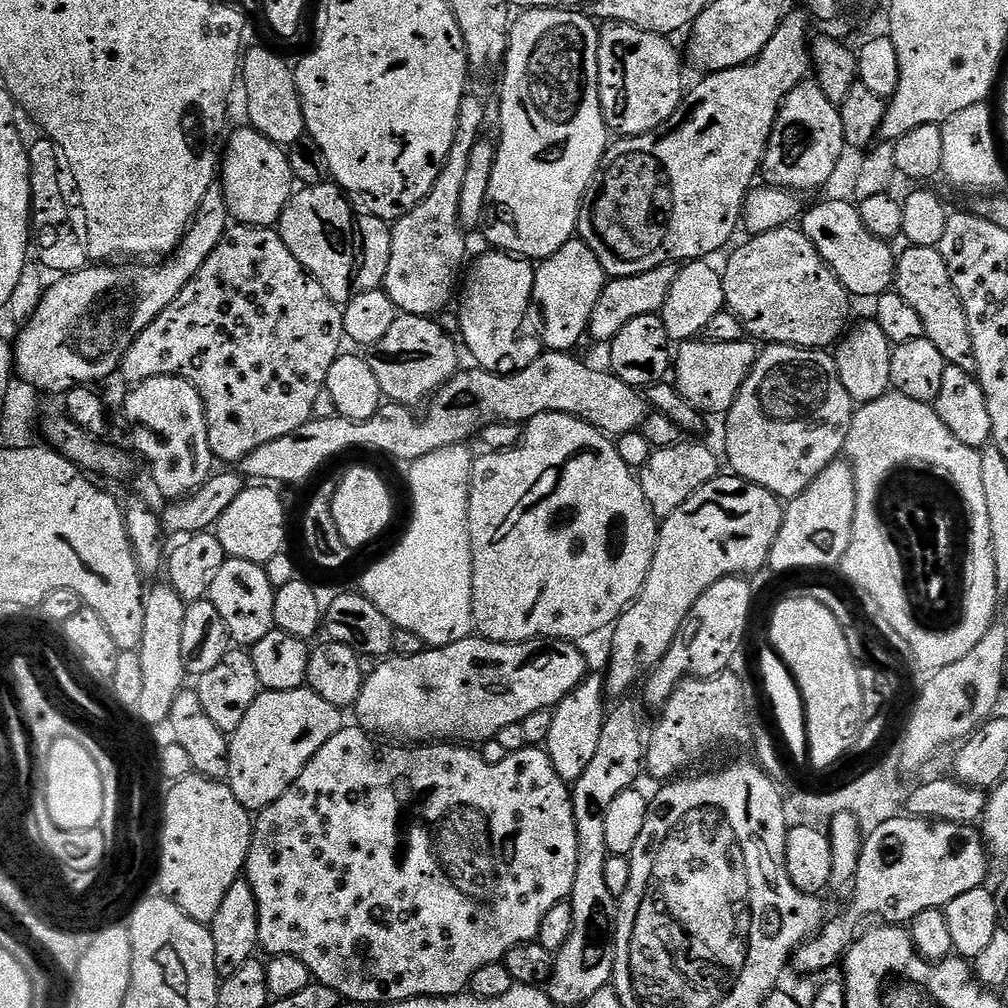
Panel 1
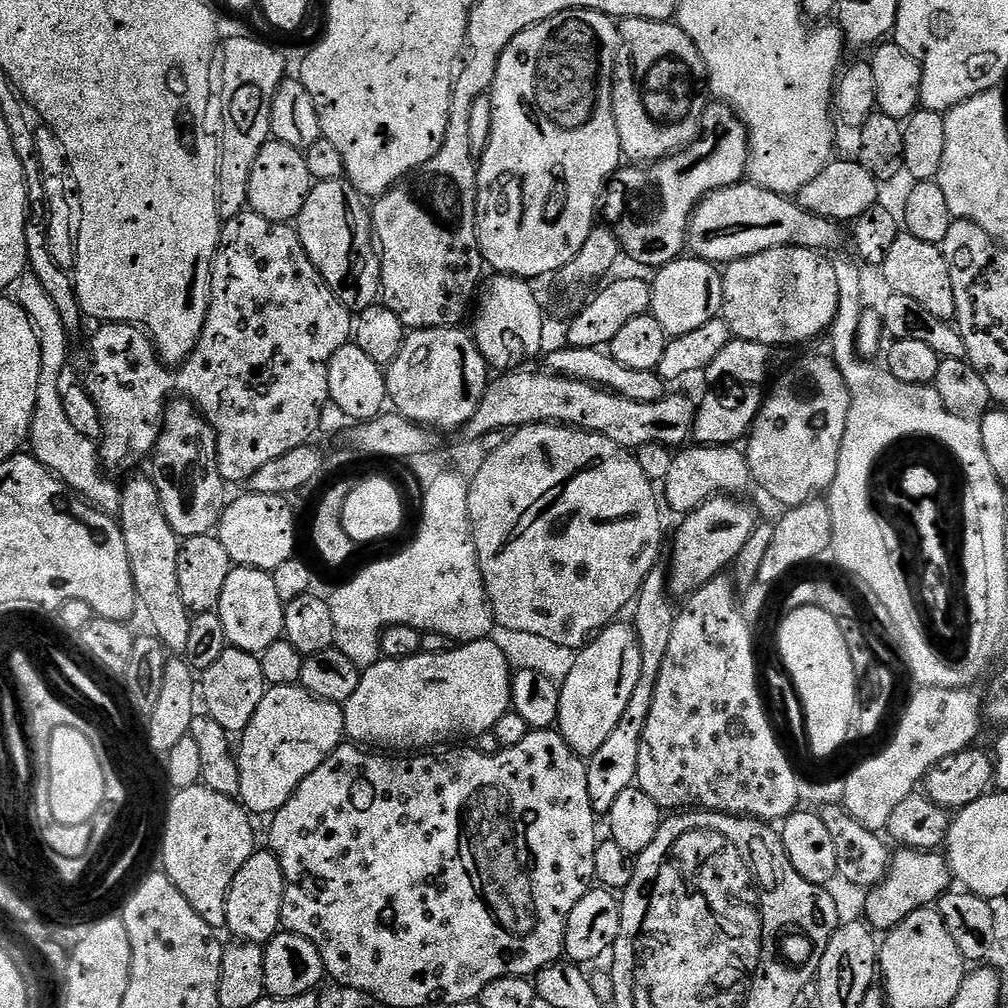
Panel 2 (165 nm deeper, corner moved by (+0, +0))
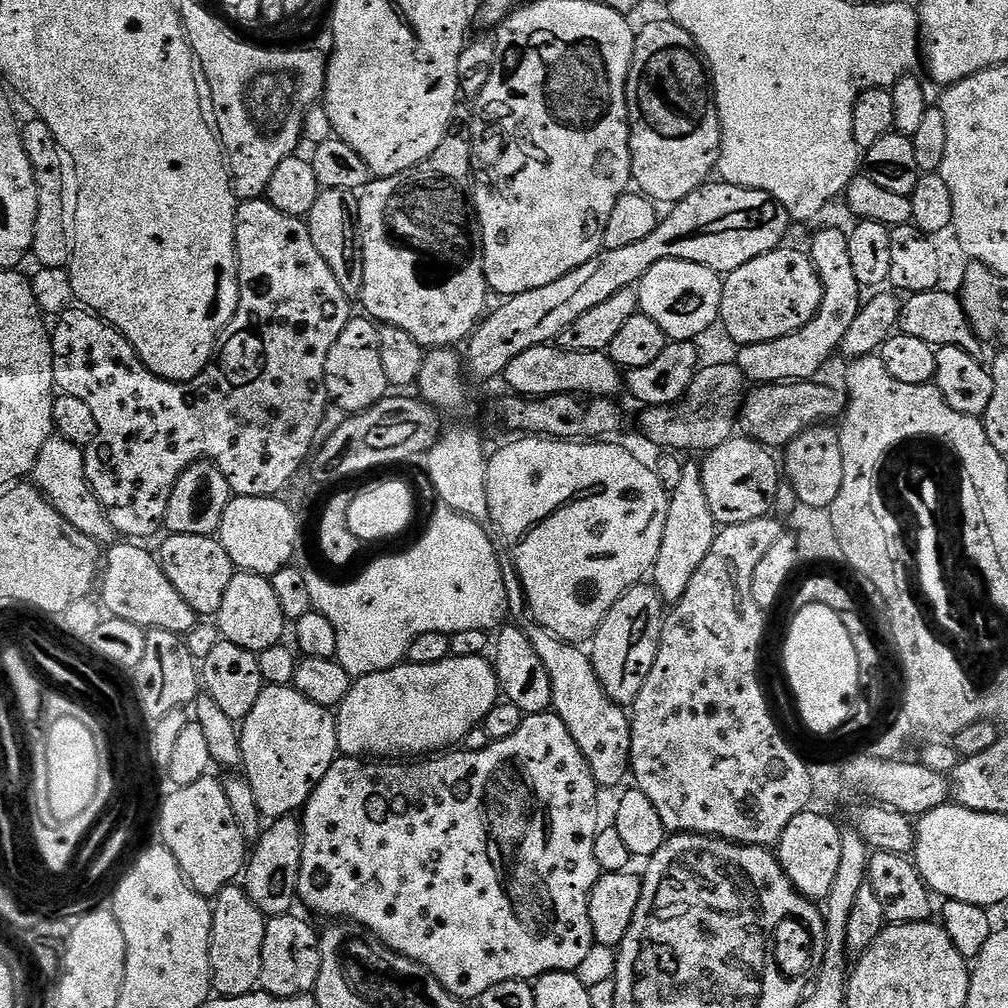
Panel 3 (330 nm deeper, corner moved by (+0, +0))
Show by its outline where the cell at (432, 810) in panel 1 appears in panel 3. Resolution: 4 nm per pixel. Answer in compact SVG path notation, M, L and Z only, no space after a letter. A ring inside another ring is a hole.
M551 710L539 712L533 716L525 716L521 726L514 734L501 740L492 740L484 750L477 752L448 750L435 758L424 758L419 762L369 762L364 758L337 758L330 766L330 770L326 770L326 778L322 778L322 782L318 782L318 786L312 791L307 804L302 809L302 831L304 834L302 838L302 866L296 887L299 903L301 905L304 903L310 911L317 912L320 916L336 916L332 918L343 918L345 921L352 921L368 928L387 948L392 948L398 954L418 962L427 972L434 974L434 978L438 978L438 982L442 982L442 986L451 996L465 1002L479 1001L480 996L486 994L486 990L490 990L490 986L498 986L498 982L510 982L511 980L532 982L548 972L575 973L576 968L581 965L586 954L590 953L594 945L592 927L590 926L590 894L602 875L598 866L598 858L594 858L594 838L602 827L600 812L596 809L596 792L598 793L596 779L592 777L592 771L582 754L582 750L578 750L578 742L574 742L574 738L570 738L570 730L566 730L566 722L562 722L562 718L558 718L555 712Z

